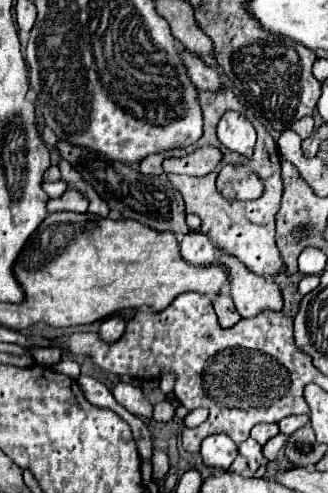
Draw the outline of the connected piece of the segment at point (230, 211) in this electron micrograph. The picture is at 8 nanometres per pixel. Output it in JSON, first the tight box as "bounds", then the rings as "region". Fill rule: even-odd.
{"bounds":[139,86,283,276],"region":[[[221,86],[219,92],[203,92],[199,90],[199,104],[203,108],[203,136],[201,140],[197,140],[195,144],[183,148],[183,150],[173,150],[173,152],[163,152],[163,154],[151,154],[147,158],[143,158],[139,162],[139,172],[141,174],[153,174],[153,176],[159,176],[163,174],[163,160],[165,158],[179,158],[179,156],[187,156],[191,152],[195,152],[197,148],[201,146],[217,146],[221,152],[223,152],[223,160],[219,162],[219,166],[205,174],[205,176],[185,176],[185,174],[167,174],[169,182],[173,184],[173,188],[177,188],[185,200],[185,210],[191,212],[191,214],[197,214],[201,218],[201,230],[217,244],[217,248],[221,248],[223,252],[235,256],[237,260],[241,260],[251,272],[259,274],[259,276],[277,276],[283,272],[283,262],[281,262],[281,256],[279,256],[279,250],[275,246],[275,212],[279,210],[279,202],[281,202],[281,192],[283,192],[283,184],[281,184],[281,158],[279,158],[279,152],[277,152],[277,144],[275,140],[269,136],[269,132],[263,128],[263,124],[259,124],[259,121],[255,117],[254,113],[250,109],[245,108],[233,94],[231,88],[225,88]],[[227,110],[237,110],[237,112],[243,112],[243,114],[251,121],[257,130],[257,146],[255,146],[255,158],[245,158],[243,154],[239,152],[231,152],[229,148],[225,148],[213,128],[209,132],[209,120],[211,122],[219,122],[219,118],[223,116],[223,112]],[[227,164],[241,164],[241,166],[249,166],[255,174],[259,174],[261,182],[263,182],[263,194],[261,198],[257,200],[245,200],[245,202],[229,202],[225,200],[217,188],[215,188],[215,178],[219,174],[219,170]]]}

